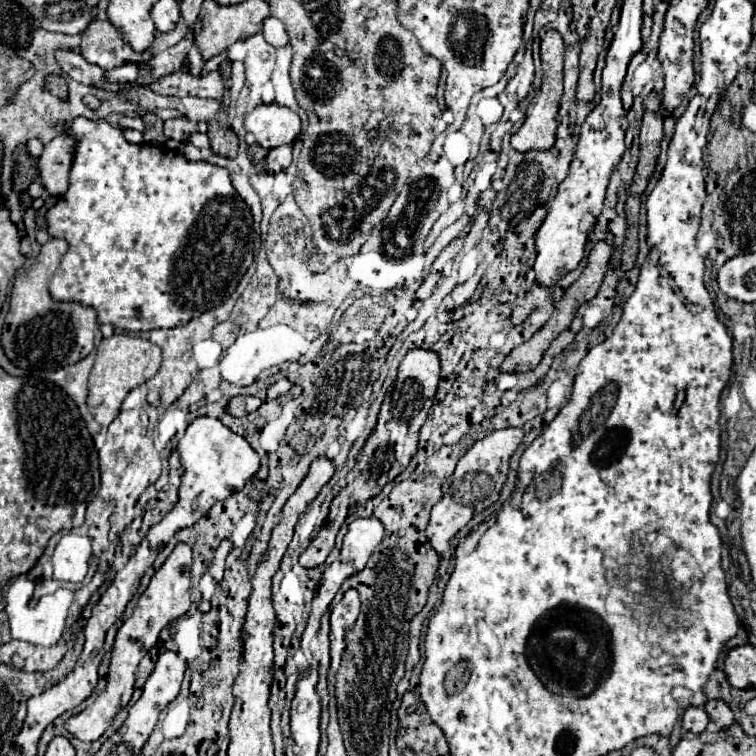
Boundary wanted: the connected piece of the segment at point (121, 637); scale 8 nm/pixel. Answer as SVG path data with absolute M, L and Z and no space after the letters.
M177 543L175 549L171 551L171 555L167 557L167 561L161 565L161 569L155 571L155 575L151 577L149 587L141 593L133 615L121 625L121 629L117 631L115 637L115 645L111 651L111 665L109 665L109 675L107 675L107 687L103 693L97 695L97 699L85 707L81 713L69 717L65 721L65 729L81 739L81 741L97 741L103 731L111 725L113 717L127 707L131 693L133 693L133 685L135 685L135 671L139 661L147 655L147 651L157 643L159 639L159 631L169 625L169 621L181 617L183 613L187 613L191 599L189 599L189 585L191 585L191 547L187 543Z

